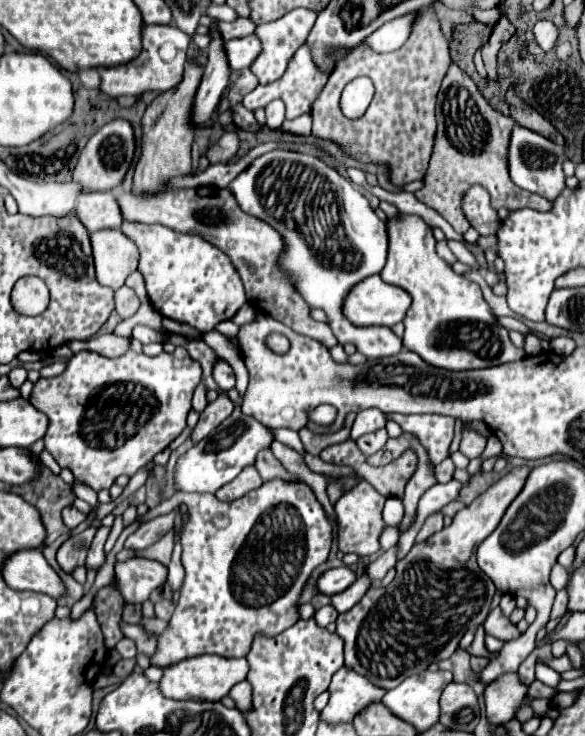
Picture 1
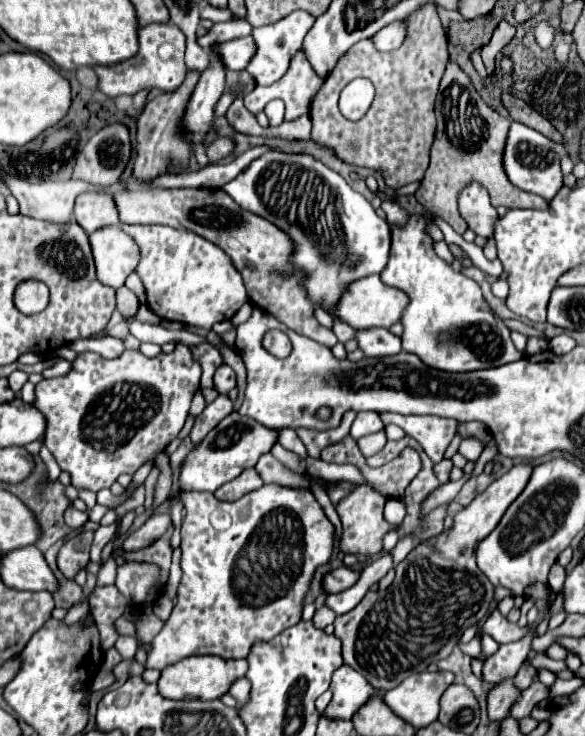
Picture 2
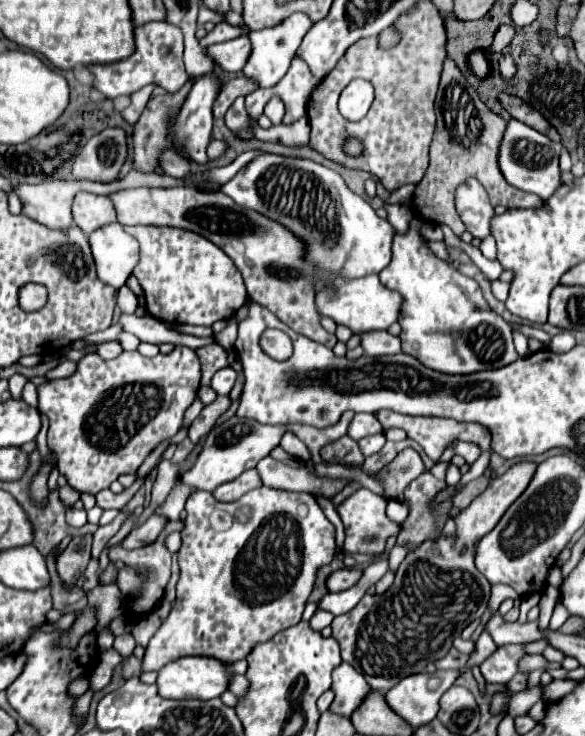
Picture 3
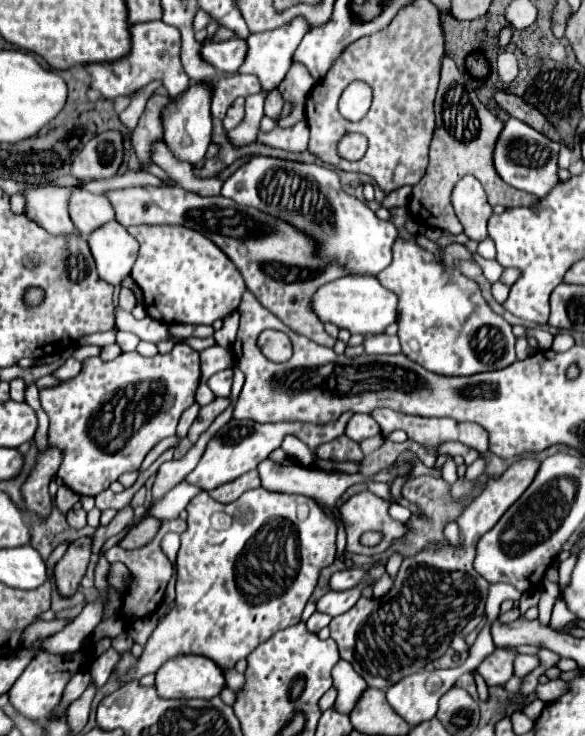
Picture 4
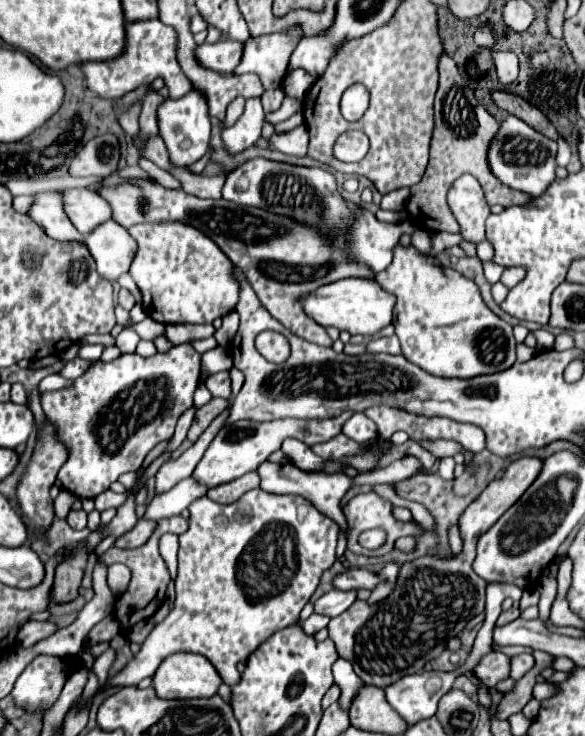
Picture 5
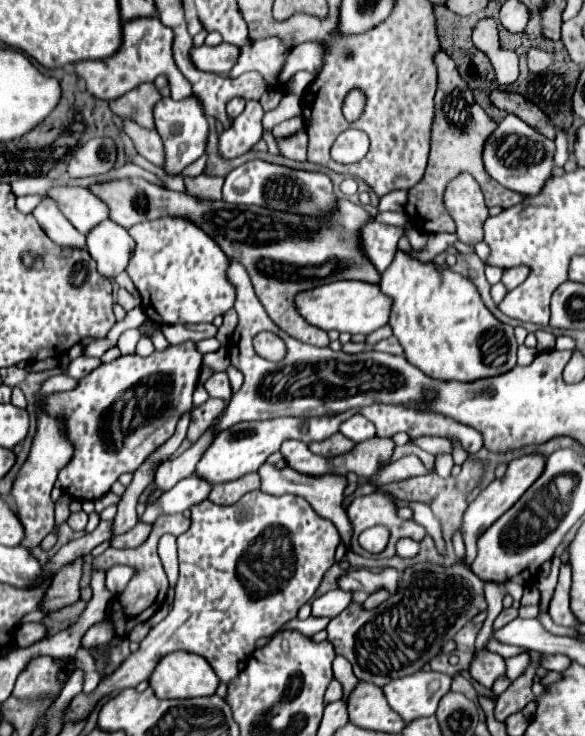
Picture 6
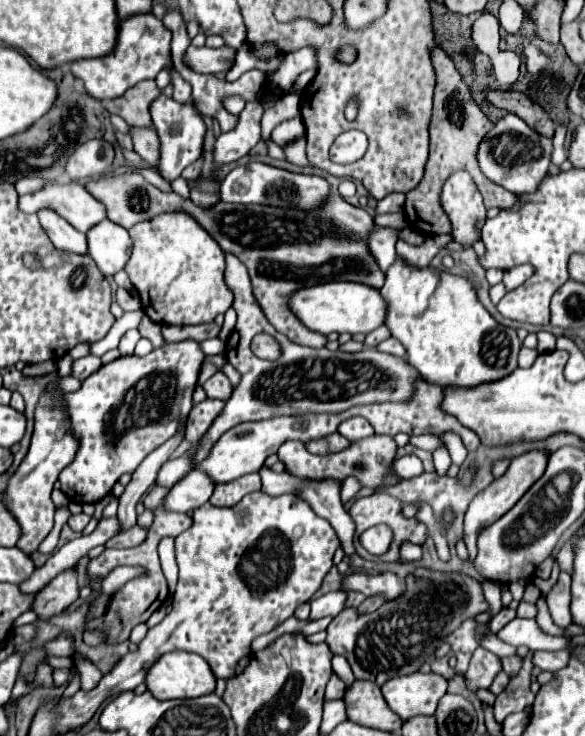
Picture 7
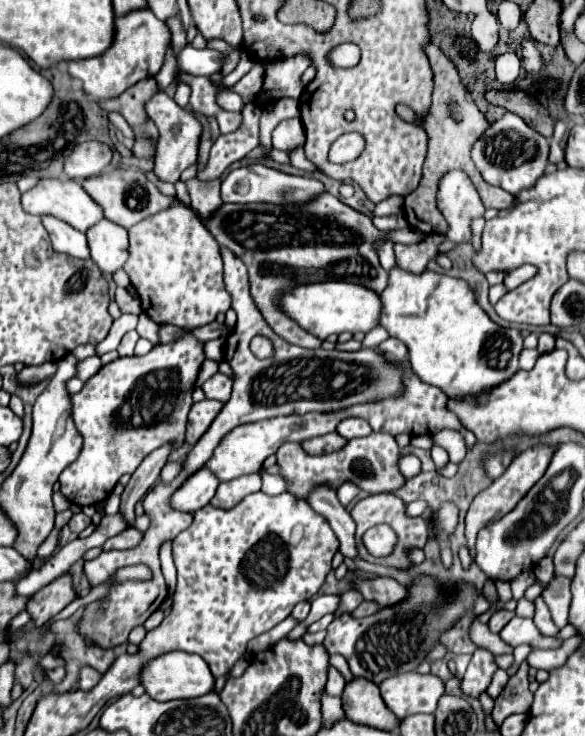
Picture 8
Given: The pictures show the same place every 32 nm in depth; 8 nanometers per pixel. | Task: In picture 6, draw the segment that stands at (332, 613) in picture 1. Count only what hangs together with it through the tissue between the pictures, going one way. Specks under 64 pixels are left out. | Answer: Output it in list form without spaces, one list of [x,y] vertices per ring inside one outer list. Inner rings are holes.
[[[310,616],[308,620],[294,618],[288,624],[284,624],[284,630],[298,630],[304,636],[312,636],[312,634],[324,630],[328,626],[328,622],[330,622],[330,618],[314,618],[314,616]]]

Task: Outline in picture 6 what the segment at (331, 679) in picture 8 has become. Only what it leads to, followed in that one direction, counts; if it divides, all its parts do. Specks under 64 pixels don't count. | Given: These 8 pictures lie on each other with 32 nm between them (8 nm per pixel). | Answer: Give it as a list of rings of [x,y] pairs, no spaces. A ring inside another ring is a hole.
[[[334,678],[330,684],[328,684],[328,690],[326,690],[326,696],[324,696],[324,704],[330,704],[330,702],[336,702],[342,698],[342,684]]]

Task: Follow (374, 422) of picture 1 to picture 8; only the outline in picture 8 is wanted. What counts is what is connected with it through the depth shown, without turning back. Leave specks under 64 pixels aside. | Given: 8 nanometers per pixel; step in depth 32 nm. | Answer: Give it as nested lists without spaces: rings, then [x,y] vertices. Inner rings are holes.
[[[346,418],[342,420],[338,426],[336,426],[336,432],[346,438],[346,440],[352,440],[352,438],[360,438],[360,436],[368,436],[372,432],[370,424],[362,418]]]

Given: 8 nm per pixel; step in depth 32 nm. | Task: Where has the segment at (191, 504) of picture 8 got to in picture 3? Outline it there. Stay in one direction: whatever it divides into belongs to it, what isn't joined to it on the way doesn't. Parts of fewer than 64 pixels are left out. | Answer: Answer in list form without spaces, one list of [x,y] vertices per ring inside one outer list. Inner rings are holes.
[[[176,484],[172,488],[172,492],[166,496],[166,500],[154,510],[154,514],[166,516],[168,520],[180,520],[180,512],[184,510],[184,504],[188,500],[188,496],[194,492],[196,488],[186,488],[184,484]]]

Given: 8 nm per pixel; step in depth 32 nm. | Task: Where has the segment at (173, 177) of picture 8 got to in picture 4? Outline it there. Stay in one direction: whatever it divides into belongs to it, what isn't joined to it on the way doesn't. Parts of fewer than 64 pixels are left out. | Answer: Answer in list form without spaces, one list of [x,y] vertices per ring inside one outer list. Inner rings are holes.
[[[196,84],[196,88],[190,88],[186,94],[182,94],[178,102],[166,104],[166,108],[162,110],[162,130],[164,130],[164,142],[176,160],[190,164],[200,162],[210,146],[210,132],[212,132],[208,86]]]

